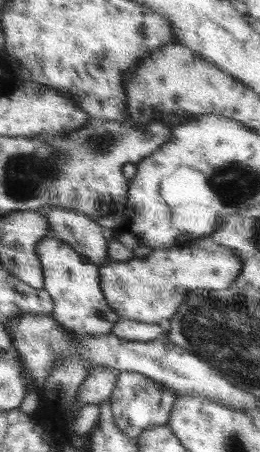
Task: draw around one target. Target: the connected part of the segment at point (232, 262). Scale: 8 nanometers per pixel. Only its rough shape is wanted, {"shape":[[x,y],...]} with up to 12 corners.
{"shape":[[210,236],[99,269],[122,319],[164,323],[189,290],[225,290],[243,259]]}

